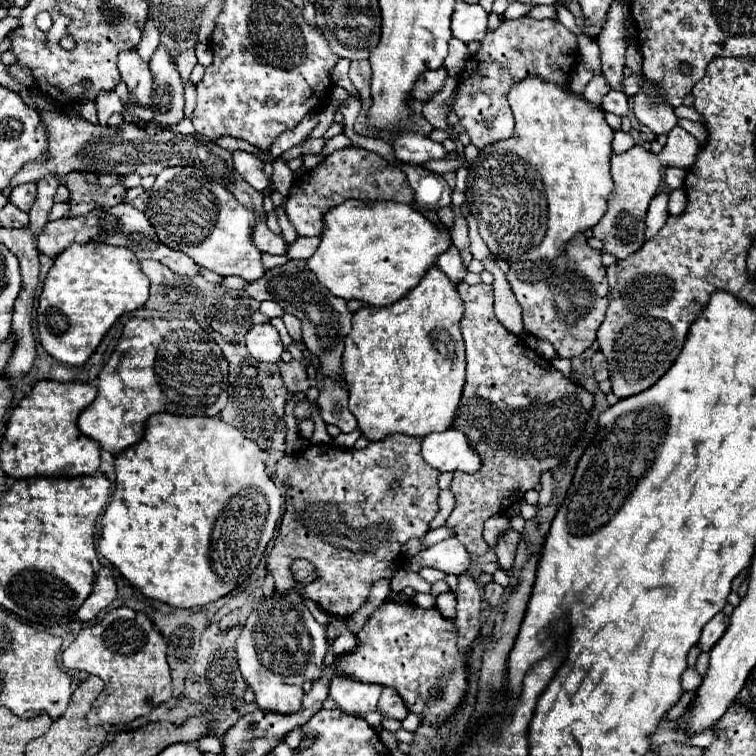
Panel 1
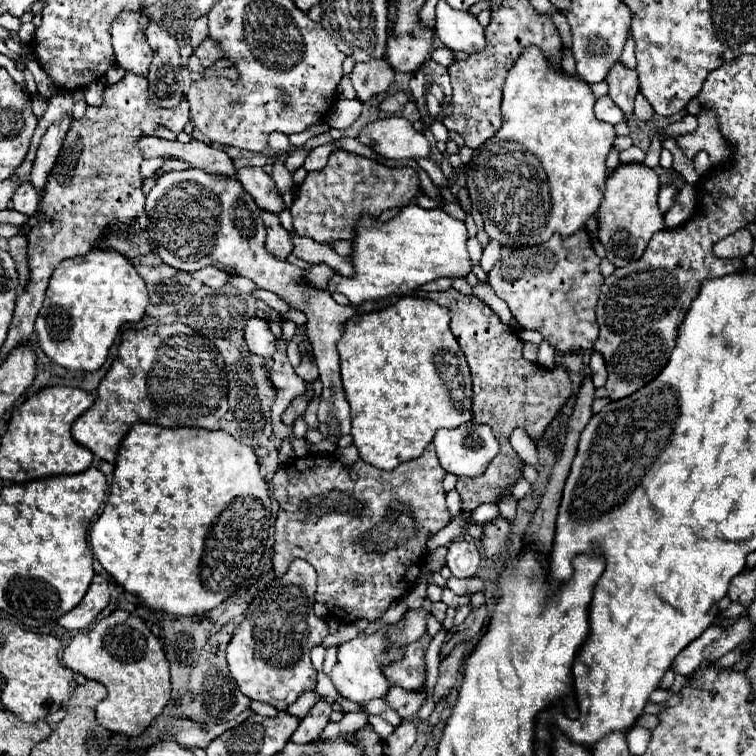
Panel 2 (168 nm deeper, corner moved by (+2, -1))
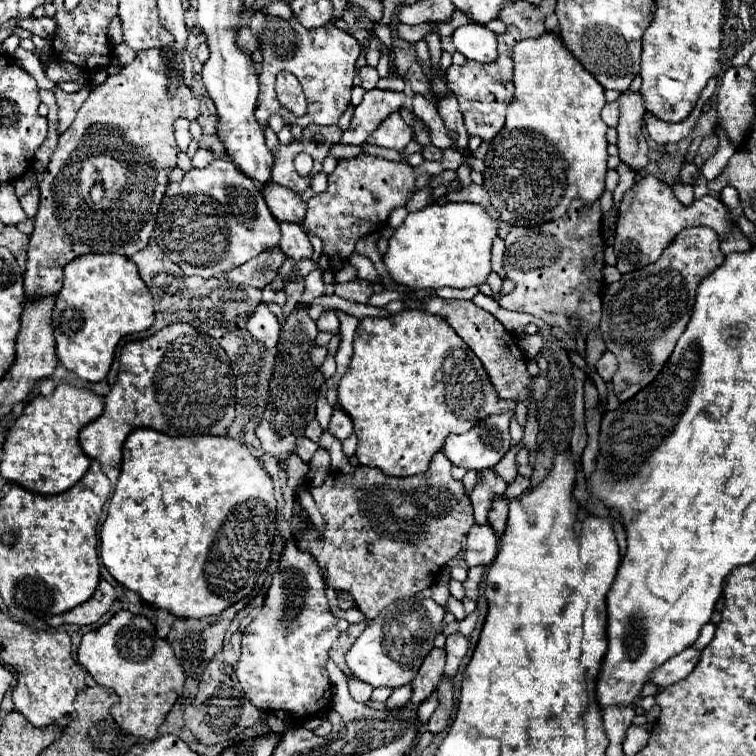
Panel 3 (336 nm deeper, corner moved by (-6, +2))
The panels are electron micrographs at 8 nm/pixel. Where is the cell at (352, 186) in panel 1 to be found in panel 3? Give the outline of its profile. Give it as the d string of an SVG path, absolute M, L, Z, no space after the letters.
M361 153L357 157L349 157L349 159L339 159L337 169L329 175L327 191L319 193L307 201L307 215L301 225L305 231L317 235L323 241L323 251L329 257L337 255L339 259L347 259L353 253L357 239L367 237L371 233L379 233L387 225L391 211L409 203L409 199L413 197L413 193L411 193L413 187L415 187L415 171L409 163L395 163L395 161L371 157L365 153Z

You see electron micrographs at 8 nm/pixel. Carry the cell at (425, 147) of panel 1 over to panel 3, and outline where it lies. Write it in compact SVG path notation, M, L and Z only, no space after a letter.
M393 113L369 135L367 143L395 149L395 151L403 151L407 147L407 143L413 139L415 139L413 127L409 127L399 113Z

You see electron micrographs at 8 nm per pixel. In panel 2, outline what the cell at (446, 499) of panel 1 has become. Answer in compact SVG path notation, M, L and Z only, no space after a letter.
M451 490L447 494L447 508L451 512L451 518L455 518L461 512L461 496L457 494L457 490Z

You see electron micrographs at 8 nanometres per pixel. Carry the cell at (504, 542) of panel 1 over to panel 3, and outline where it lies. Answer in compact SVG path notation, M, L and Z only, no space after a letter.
M497 497L493 501L493 507L487 517L489 517L489 525L493 527L493 531L501 537L507 527L507 501L505 501L505 497Z

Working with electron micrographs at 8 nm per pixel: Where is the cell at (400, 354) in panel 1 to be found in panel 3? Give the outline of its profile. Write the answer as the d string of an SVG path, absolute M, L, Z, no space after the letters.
M405 309L389 317L365 317L359 321L347 375L343 375L337 387L337 403L349 411L353 419L355 435L359 437L355 451L359 463L379 467L383 473L395 477L427 471L431 457L443 447L449 433L465 433L487 415L511 411L511 439L519 443L523 437L523 427L517 423L515 415L515 403L497 397L481 361L465 347L465 341L445 319L419 309Z

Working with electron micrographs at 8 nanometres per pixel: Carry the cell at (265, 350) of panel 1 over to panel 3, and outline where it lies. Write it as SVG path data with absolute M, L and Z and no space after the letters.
M261 303L257 307L257 311L249 317L247 321L247 331L261 343L265 343L265 347L273 349L279 343L279 333L281 333L281 325L277 321L277 317Z

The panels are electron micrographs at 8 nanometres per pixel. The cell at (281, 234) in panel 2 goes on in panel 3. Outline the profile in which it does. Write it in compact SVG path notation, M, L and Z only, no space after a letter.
M279 223L281 227L281 251L293 259L309 259L313 245L299 223Z

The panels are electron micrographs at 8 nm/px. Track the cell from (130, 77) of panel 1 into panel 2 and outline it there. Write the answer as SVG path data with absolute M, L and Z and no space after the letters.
M121 12L111 24L111 42L117 64L129 72L147 74L153 50L139 24L141 12Z

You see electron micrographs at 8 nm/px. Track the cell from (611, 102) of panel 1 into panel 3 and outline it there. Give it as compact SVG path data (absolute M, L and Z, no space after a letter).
M607 103L603 107L603 111L601 111L601 117L609 127L617 127L617 123L619 123L619 107L617 107L617 103Z

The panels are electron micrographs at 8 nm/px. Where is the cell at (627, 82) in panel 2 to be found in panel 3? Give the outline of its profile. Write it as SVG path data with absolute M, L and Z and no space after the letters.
M623 91L619 97L619 125L617 125L617 133L619 133L619 157L623 163L631 165L635 171L641 171L649 159L649 147L645 141L645 135L641 131L643 125L643 115L645 115L645 105L641 99L639 91Z

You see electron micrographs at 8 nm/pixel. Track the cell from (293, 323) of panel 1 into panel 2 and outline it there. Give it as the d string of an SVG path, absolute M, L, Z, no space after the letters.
M305 340L305 342L301 342L301 346L305 348L305 354L303 354L303 358L301 358L301 364L295 368L295 372L297 372L307 384L313 384L313 382L319 378L319 372L317 372L317 366L311 364L311 354L309 354L311 344L309 344L309 340Z

